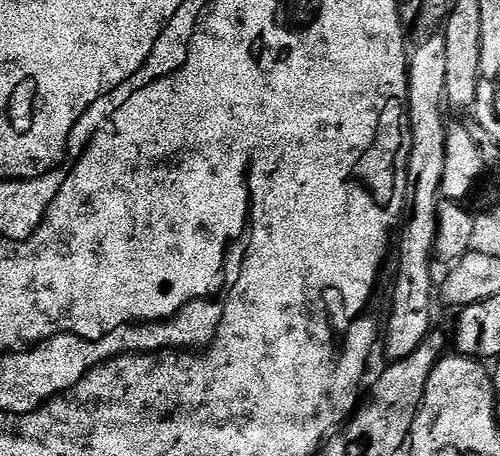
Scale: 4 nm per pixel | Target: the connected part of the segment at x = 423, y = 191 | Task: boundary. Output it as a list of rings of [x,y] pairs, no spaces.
[[[434,33],[421,47],[414,49],[409,56],[409,101],[407,103],[407,133],[409,135],[409,173],[411,189],[407,199],[407,213],[399,226],[401,234],[401,251],[397,254],[397,279],[393,282],[393,311],[389,314],[389,323],[385,326],[386,359],[400,360],[411,356],[419,344],[431,332],[429,313],[433,310],[433,294],[435,298],[435,282],[433,286],[433,270],[435,265],[434,248],[436,246],[438,207],[443,201],[441,185],[443,170],[447,159],[448,125],[441,106],[446,105],[445,89],[447,88],[447,44],[444,33]]]

